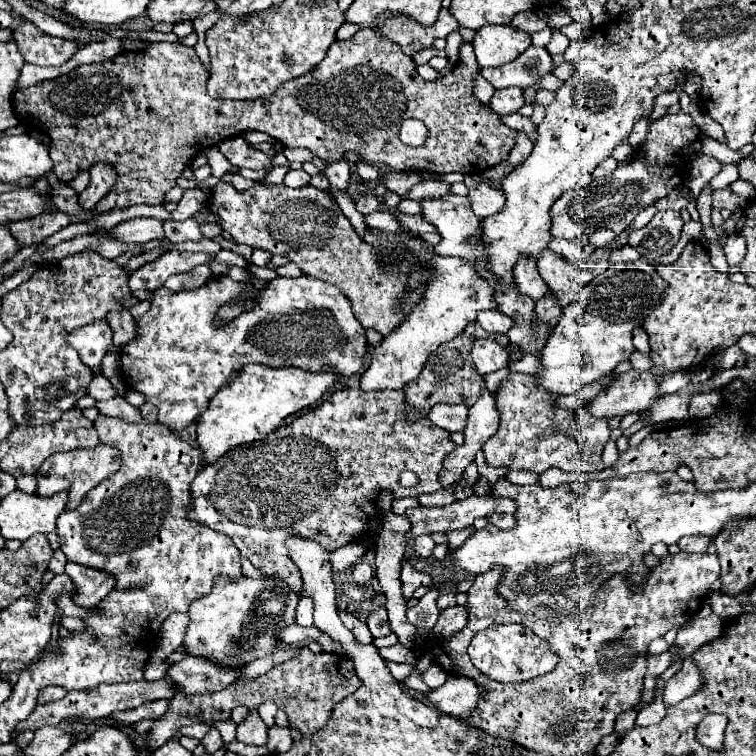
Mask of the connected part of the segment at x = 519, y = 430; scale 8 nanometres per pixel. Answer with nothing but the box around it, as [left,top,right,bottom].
[483,373,609,475]

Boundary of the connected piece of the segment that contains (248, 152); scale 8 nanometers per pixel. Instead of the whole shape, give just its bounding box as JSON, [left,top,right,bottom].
[219,135,271,169]

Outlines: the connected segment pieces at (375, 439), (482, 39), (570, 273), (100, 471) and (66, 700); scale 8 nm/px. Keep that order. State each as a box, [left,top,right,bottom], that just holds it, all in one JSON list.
[[187,389,455,595],[471,25,531,67],[537,249,585,307],[35,445,119,511],[13,679,175,737]]

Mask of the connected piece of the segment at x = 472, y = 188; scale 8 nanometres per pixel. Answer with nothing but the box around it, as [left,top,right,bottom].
[463,175,505,219]

